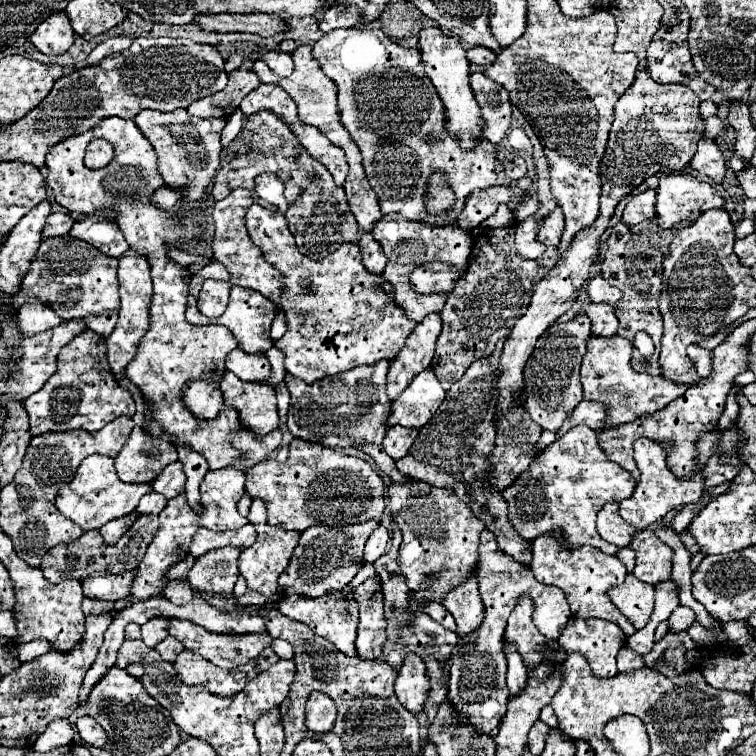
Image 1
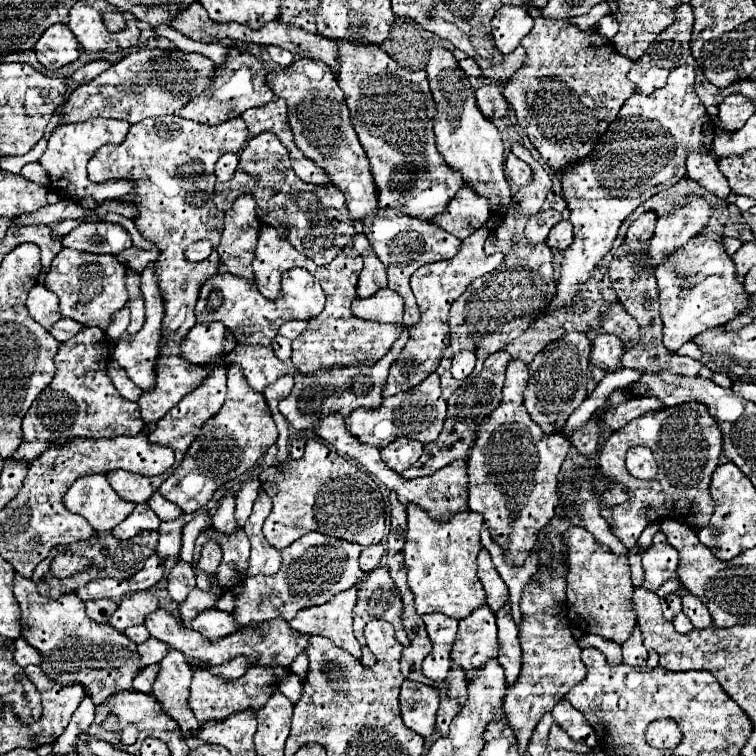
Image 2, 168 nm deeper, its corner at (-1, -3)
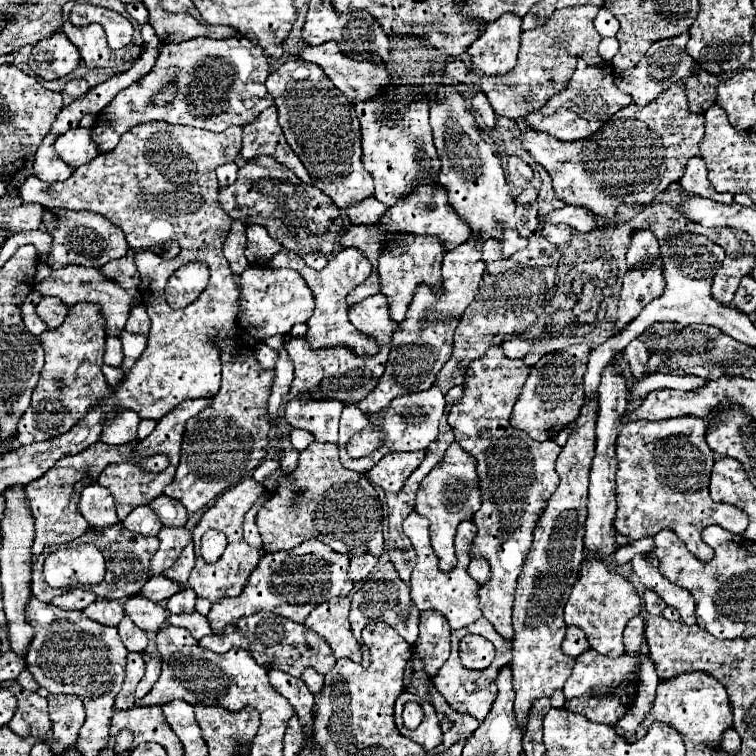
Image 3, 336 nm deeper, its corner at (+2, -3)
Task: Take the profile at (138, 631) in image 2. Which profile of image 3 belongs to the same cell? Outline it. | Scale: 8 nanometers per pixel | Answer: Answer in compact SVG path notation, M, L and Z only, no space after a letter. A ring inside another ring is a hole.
M127 616L119 622L117 628L119 628L121 640L129 652L143 652L147 648L147 644L149 644L147 634L141 632L141 628L133 626L133 620L129 620Z

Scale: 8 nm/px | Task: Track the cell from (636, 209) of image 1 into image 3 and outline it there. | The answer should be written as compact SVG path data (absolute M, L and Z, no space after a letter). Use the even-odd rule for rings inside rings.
M637 230L631 238L631 246L627 250L627 264L637 266L643 258L657 256L659 254L659 244L657 238L651 230Z

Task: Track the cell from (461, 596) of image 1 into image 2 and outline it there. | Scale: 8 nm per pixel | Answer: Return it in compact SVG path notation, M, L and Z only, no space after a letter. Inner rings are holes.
M482 606L478 610L474 610L468 618L460 620L458 626L458 634L456 634L456 642L452 648L452 660L464 670L466 680L476 676L476 670L482 668L488 660L496 658L498 654L498 640L496 640L496 616L488 606Z

